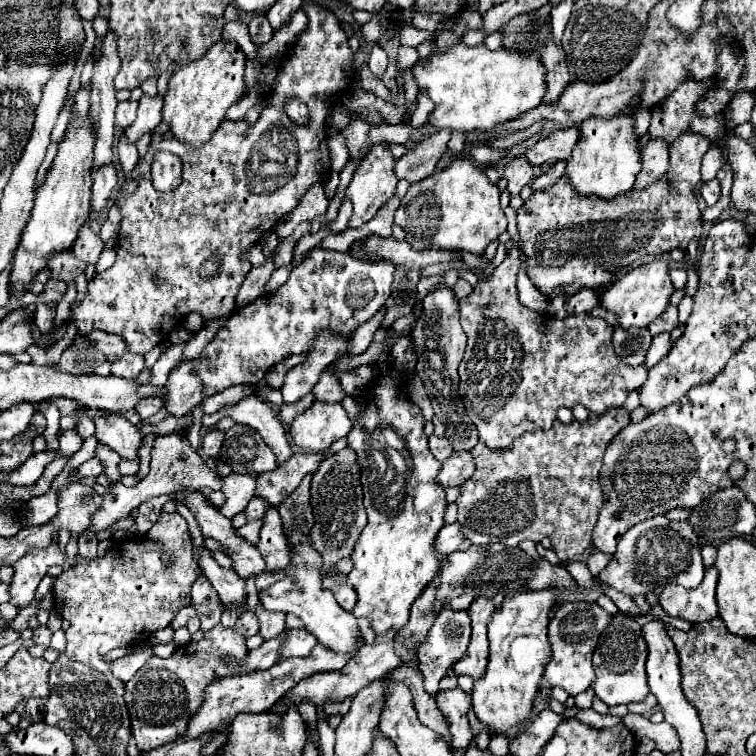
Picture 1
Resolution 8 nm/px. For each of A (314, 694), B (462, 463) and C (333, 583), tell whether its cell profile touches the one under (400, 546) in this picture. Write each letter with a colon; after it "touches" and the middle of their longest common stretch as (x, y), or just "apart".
A: touches (388, 630)
B: touches (435, 477)
C: touches (354, 589)

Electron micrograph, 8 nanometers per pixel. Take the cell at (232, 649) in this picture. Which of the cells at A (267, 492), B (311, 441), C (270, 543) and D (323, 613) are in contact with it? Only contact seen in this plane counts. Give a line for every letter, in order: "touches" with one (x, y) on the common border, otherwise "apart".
A: apart
B: apart
C: apart
D: apart

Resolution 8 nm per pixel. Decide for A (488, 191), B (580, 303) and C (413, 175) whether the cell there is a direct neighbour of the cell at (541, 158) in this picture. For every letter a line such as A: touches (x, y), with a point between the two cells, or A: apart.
A: apart
B: apart
C: apart

